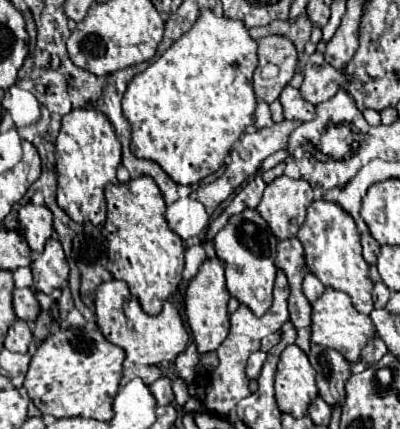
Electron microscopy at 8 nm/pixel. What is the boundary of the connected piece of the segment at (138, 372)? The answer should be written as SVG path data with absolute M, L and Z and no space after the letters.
M133 366L133 368L125 368L125 370L123 370L121 384L129 382L129 378L141 378L141 380L149 386L149 384L153 384L159 376L161 376L161 370L159 370L157 366Z

